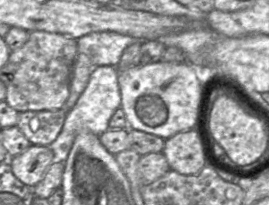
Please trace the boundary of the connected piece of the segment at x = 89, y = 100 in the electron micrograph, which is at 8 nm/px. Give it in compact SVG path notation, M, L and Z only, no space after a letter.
M114 66L94 67L86 88L74 107L67 113L57 138L48 146L53 154L53 162L64 163L79 132L91 132L97 136L109 129L109 121L121 106L121 94L118 83L118 70Z

